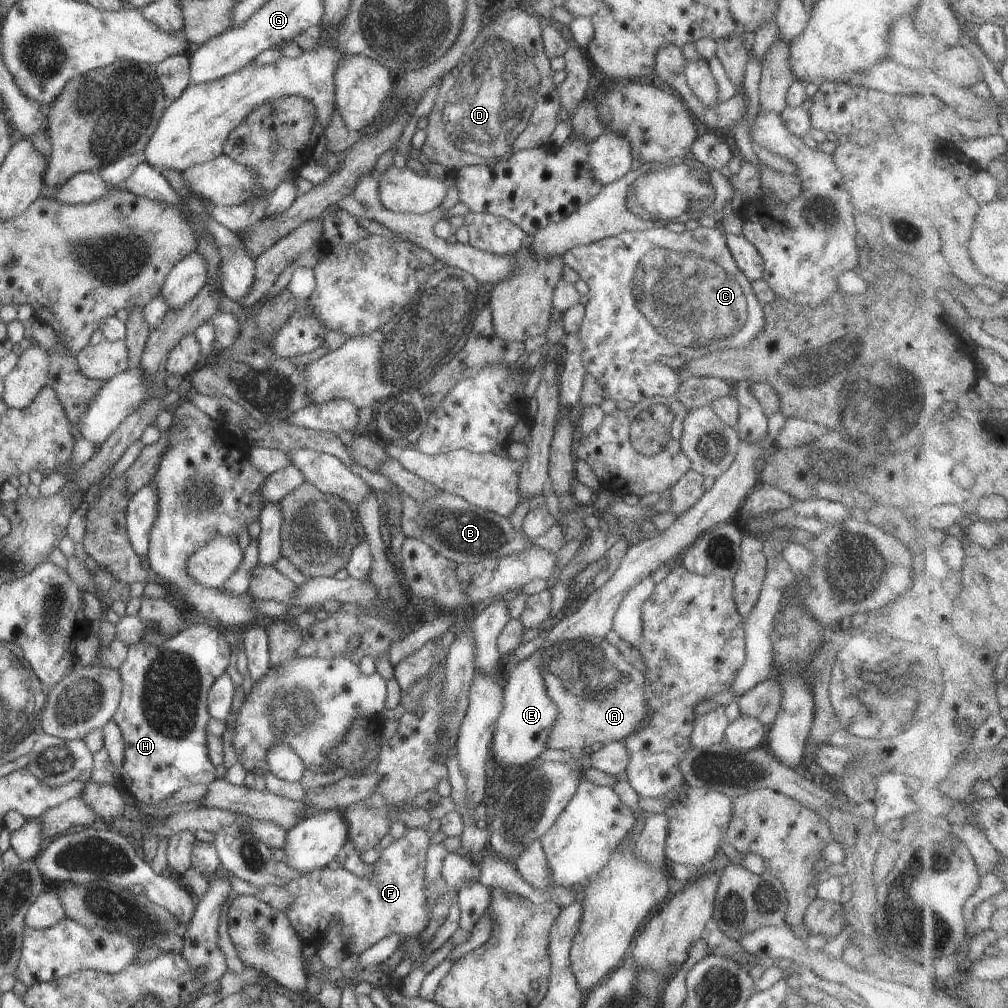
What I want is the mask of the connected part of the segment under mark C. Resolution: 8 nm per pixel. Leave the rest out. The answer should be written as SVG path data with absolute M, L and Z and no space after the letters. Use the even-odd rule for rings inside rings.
M657 223L656 226L645 231L624 231L613 237L606 237L587 245L571 248L561 258L562 264L575 271L579 275L579 279L589 287L589 302L585 304L583 321L575 333L579 341L577 346L579 348L578 352L581 365L601 388L600 396L604 400L613 401L614 403L628 401L635 405L644 397L674 397L677 386L681 382L681 377L673 369L669 368L669 366L663 366L659 358L662 356L678 356L684 359L699 358L705 353L716 352L718 349L742 347L756 337L762 330L764 324L763 306L759 302L756 302L750 290L750 282L737 269L735 262L728 252L723 234L714 227L697 227L695 230L685 230L681 234L676 234L667 230L664 223Z

